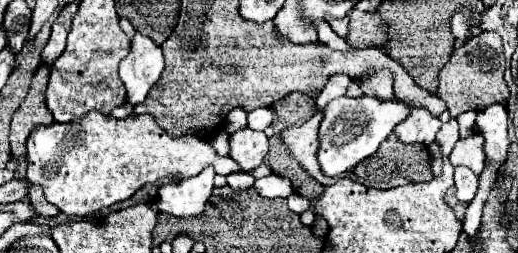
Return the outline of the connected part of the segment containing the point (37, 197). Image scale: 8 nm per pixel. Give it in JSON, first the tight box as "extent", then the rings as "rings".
{"extent":[30,185,60,217],"rings":[[[32,185],[30,203],[32,203],[32,207],[34,207],[40,215],[44,215],[44,217],[54,217],[54,215],[58,215],[58,213],[60,213],[60,211],[56,209],[56,205],[52,205],[52,203],[48,203],[48,201],[46,201],[44,191],[42,191],[42,187],[38,187],[38,185]]]}

